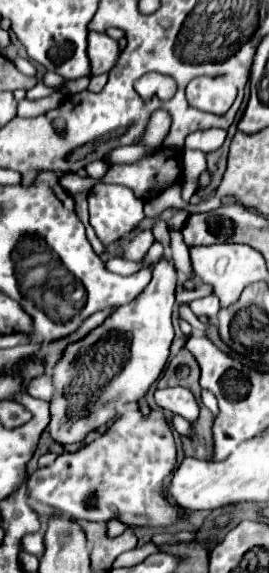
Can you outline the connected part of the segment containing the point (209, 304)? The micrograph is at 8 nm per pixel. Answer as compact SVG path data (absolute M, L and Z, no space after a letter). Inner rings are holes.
M214 294L190 302L190 308L192 308L192 312L194 312L196 316L202 316L202 314L208 316L208 318L210 318L208 324L218 324L218 320L212 318L212 316L216 316L216 314L220 312L220 302L214 298Z

